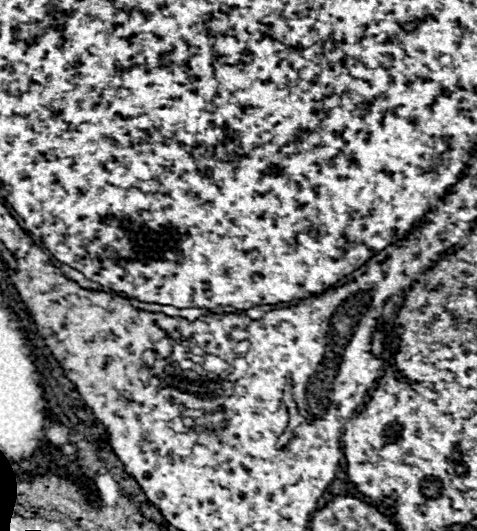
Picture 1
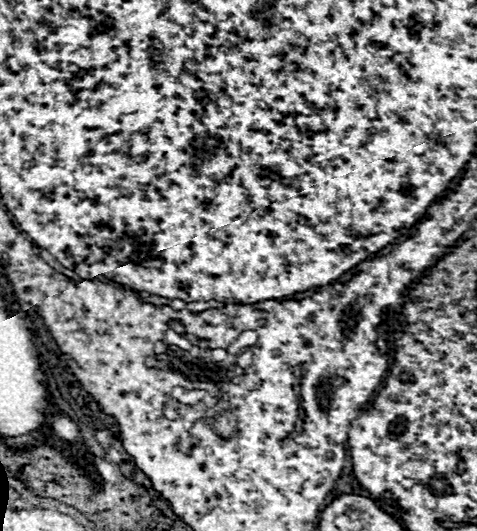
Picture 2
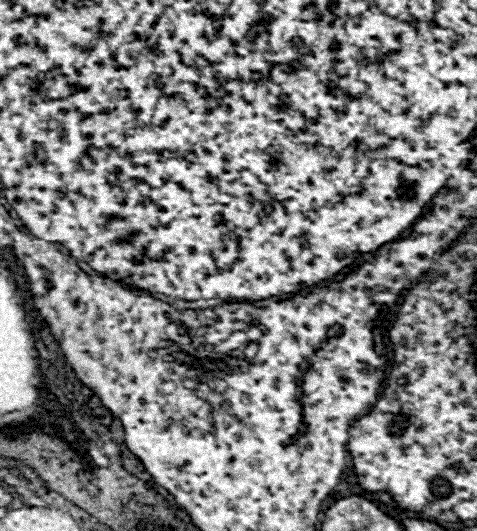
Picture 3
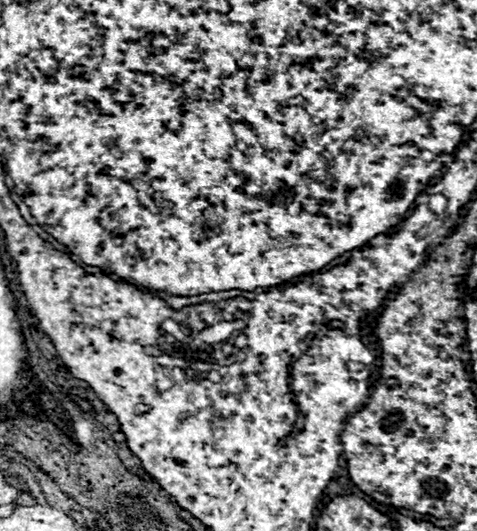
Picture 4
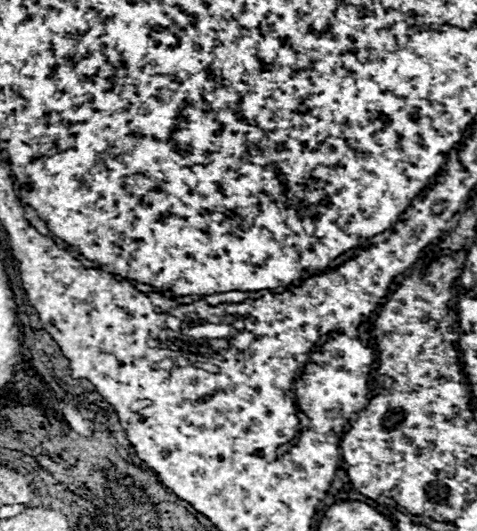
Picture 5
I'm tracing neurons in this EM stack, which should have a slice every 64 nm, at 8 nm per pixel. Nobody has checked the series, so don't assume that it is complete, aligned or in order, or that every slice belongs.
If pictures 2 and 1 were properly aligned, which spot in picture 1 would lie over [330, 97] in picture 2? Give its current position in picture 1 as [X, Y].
[336, 94]

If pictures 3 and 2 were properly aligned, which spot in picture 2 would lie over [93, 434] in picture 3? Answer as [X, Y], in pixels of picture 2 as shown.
[92, 433]

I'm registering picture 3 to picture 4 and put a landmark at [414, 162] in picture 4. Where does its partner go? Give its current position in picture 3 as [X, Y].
[423, 165]

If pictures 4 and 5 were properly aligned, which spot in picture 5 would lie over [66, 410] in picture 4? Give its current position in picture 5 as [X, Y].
[66, 412]

